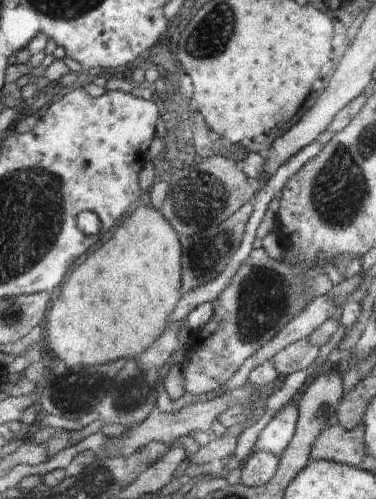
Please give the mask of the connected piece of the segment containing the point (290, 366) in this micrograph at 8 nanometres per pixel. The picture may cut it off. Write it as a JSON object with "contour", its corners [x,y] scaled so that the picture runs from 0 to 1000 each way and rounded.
{"contour":[[[809,677],[742,703],[718,723],[739,752],[763,754],[782,743],[824,735],[848,713],[846,703],[848,693],[830,691]]]}

